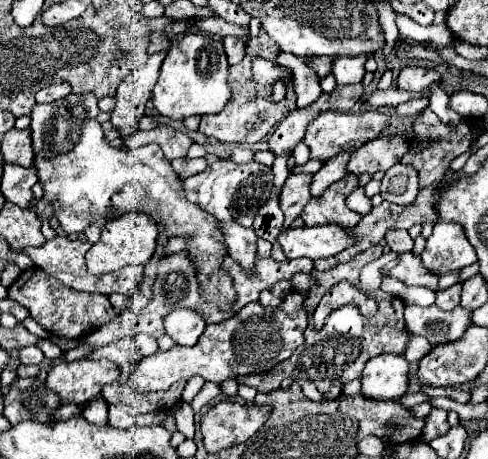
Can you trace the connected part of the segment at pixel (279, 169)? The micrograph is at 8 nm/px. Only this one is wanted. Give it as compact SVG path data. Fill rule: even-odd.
M290 147L290 151L288 151L288 153L278 155L278 157L276 157L276 161L274 161L272 171L274 171L274 187L276 187L276 189L280 189L280 187L284 185L284 181L288 179L288 175L290 175L288 165L286 165L286 161L288 161L290 153L292 153L292 147Z

